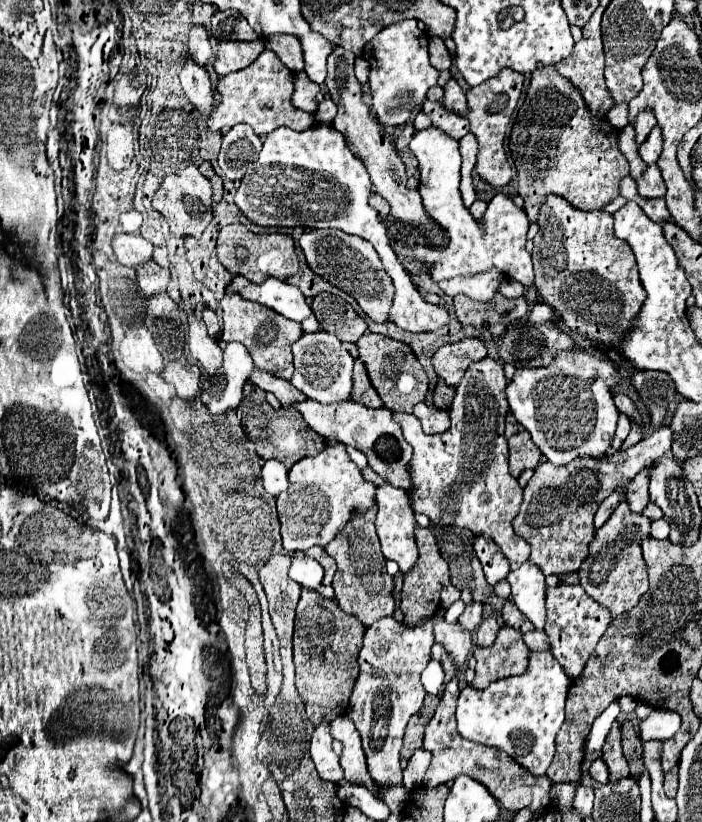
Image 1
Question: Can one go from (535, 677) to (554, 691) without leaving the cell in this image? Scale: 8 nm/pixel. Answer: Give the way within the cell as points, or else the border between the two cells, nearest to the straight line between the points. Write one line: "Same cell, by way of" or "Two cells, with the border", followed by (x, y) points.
Same cell, by way of (547, 683)

